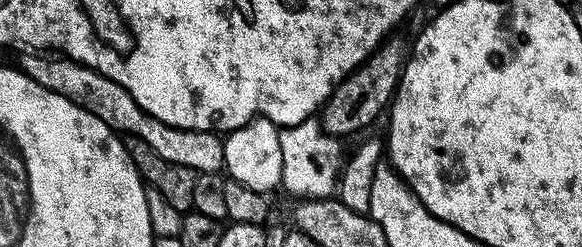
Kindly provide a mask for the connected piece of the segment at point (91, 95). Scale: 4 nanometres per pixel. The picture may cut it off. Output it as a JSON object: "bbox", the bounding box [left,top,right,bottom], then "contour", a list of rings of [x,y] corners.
{"bbox":[17,51,225,173],"contour":[[[27,51],[17,62],[18,68],[26,77],[32,77],[41,87],[49,87],[57,95],[65,95],[77,107],[97,115],[110,129],[120,135],[145,139],[161,159],[169,159],[169,163],[181,163],[181,167],[189,167],[194,173],[218,173],[223,169],[225,151],[223,137],[214,131],[197,131],[196,129],[178,129],[169,123],[161,123],[153,115],[149,115],[121,87],[121,83],[113,83],[113,79],[105,79],[96,69],[82,65],[80,61],[70,60],[62,55],[40,55],[35,51]]]}

